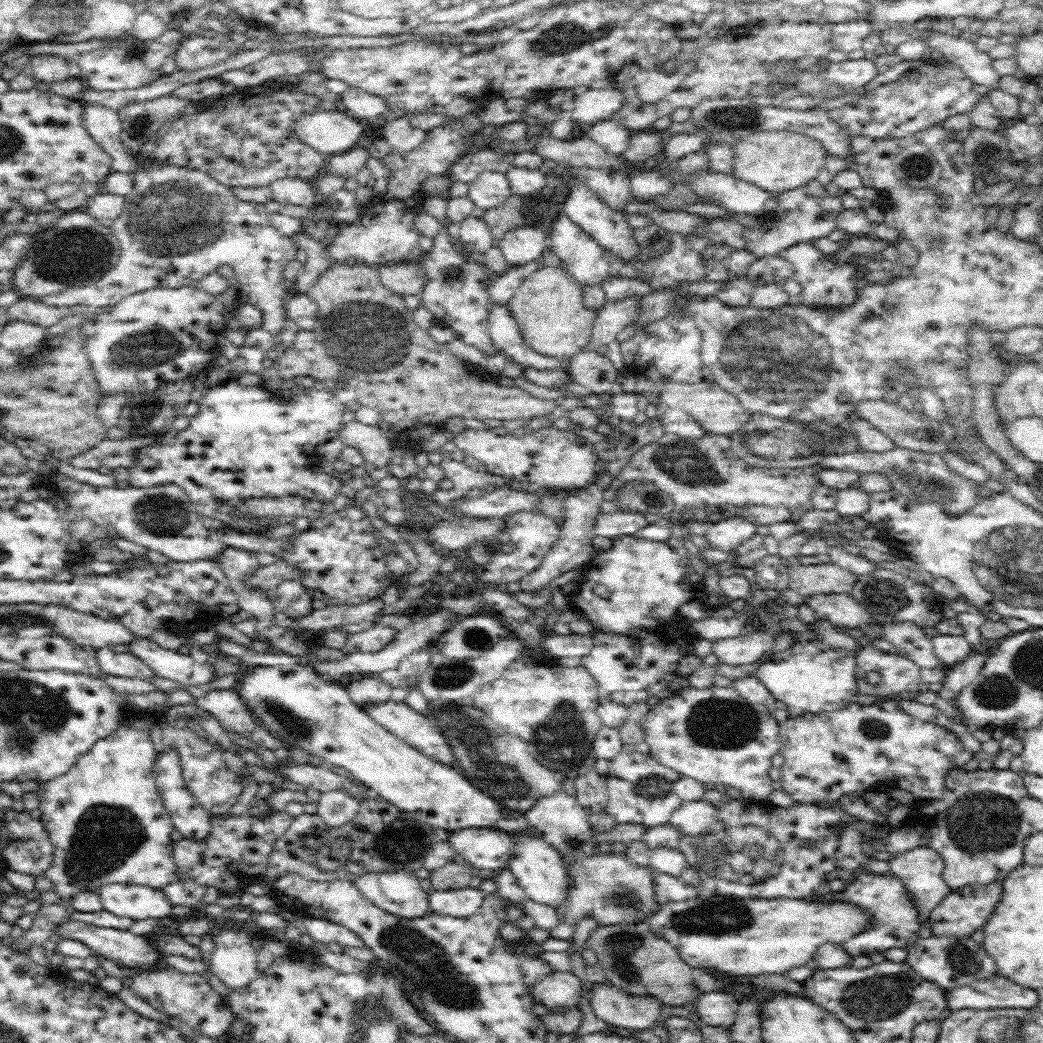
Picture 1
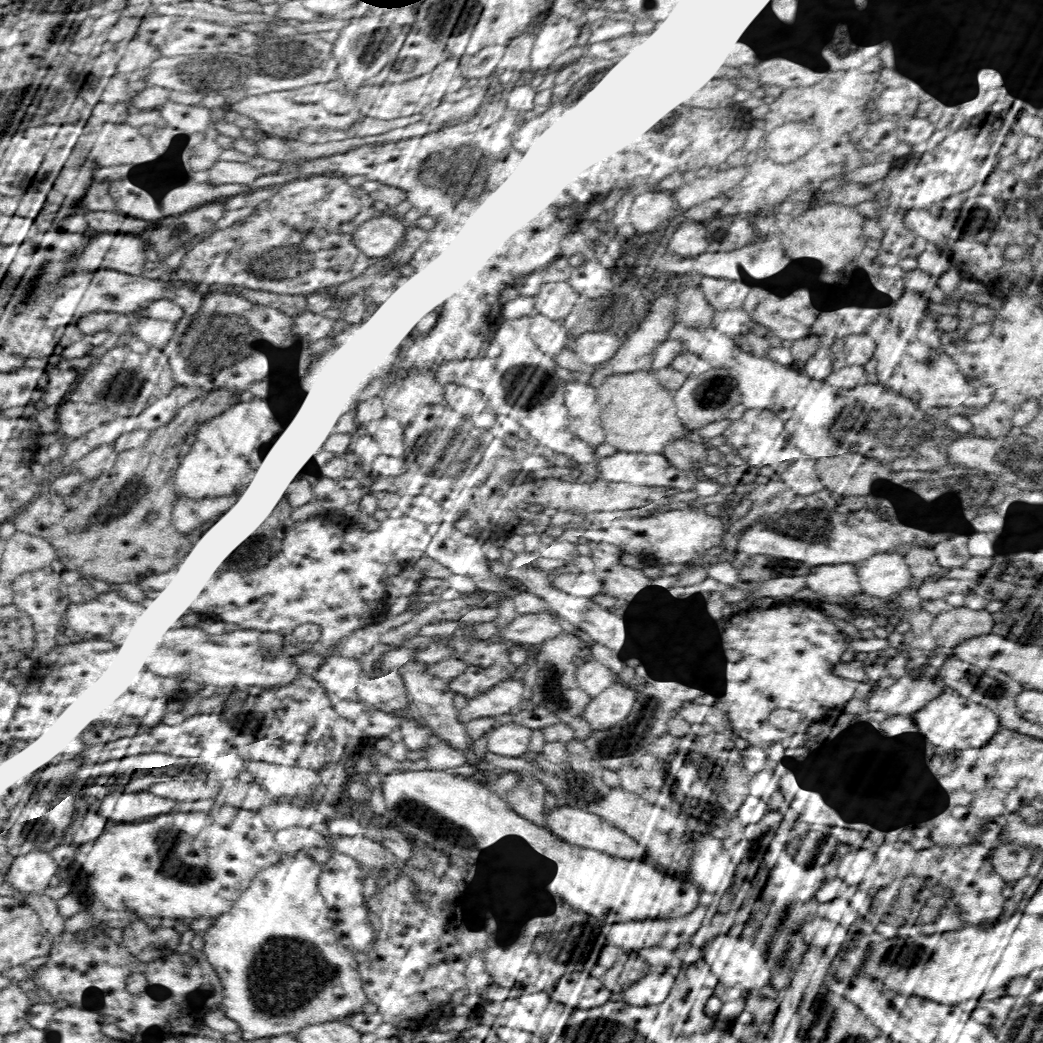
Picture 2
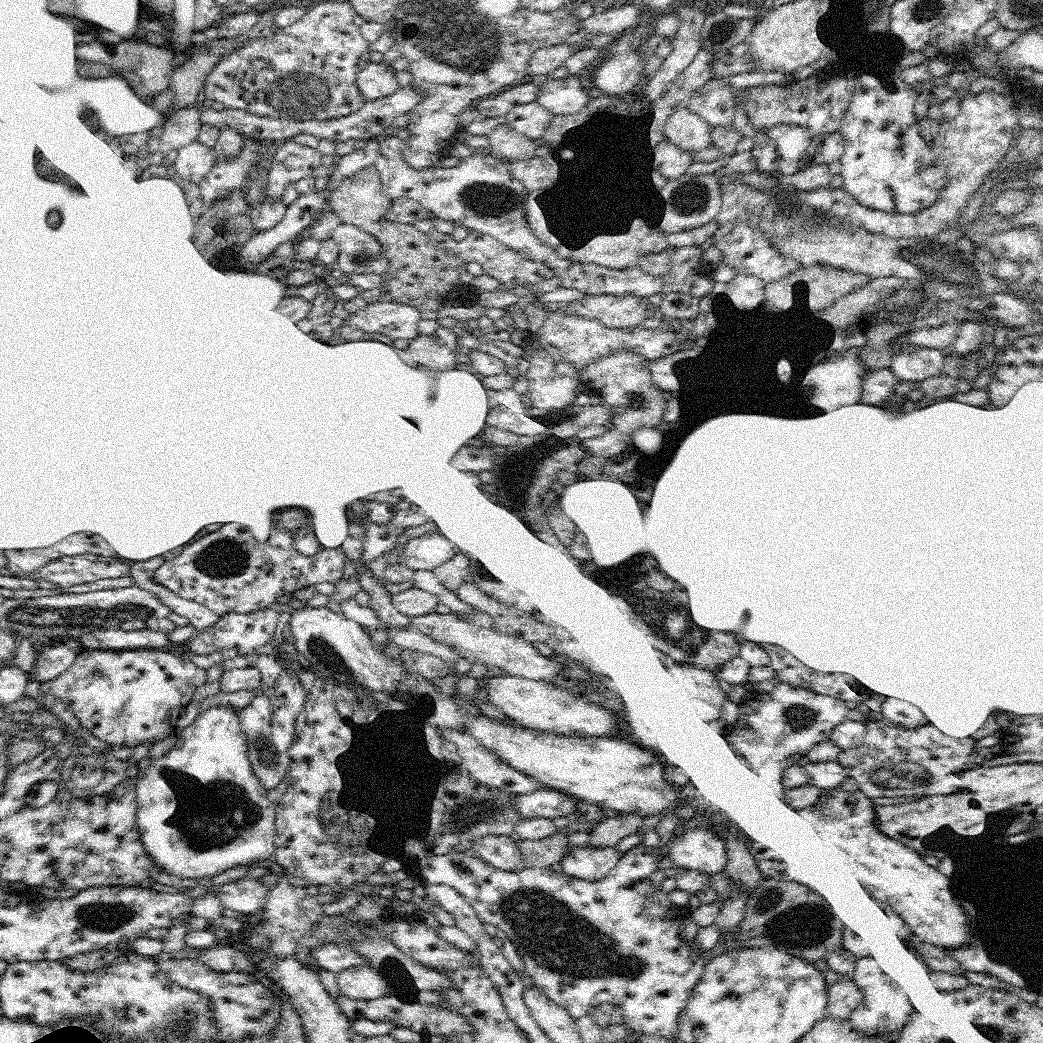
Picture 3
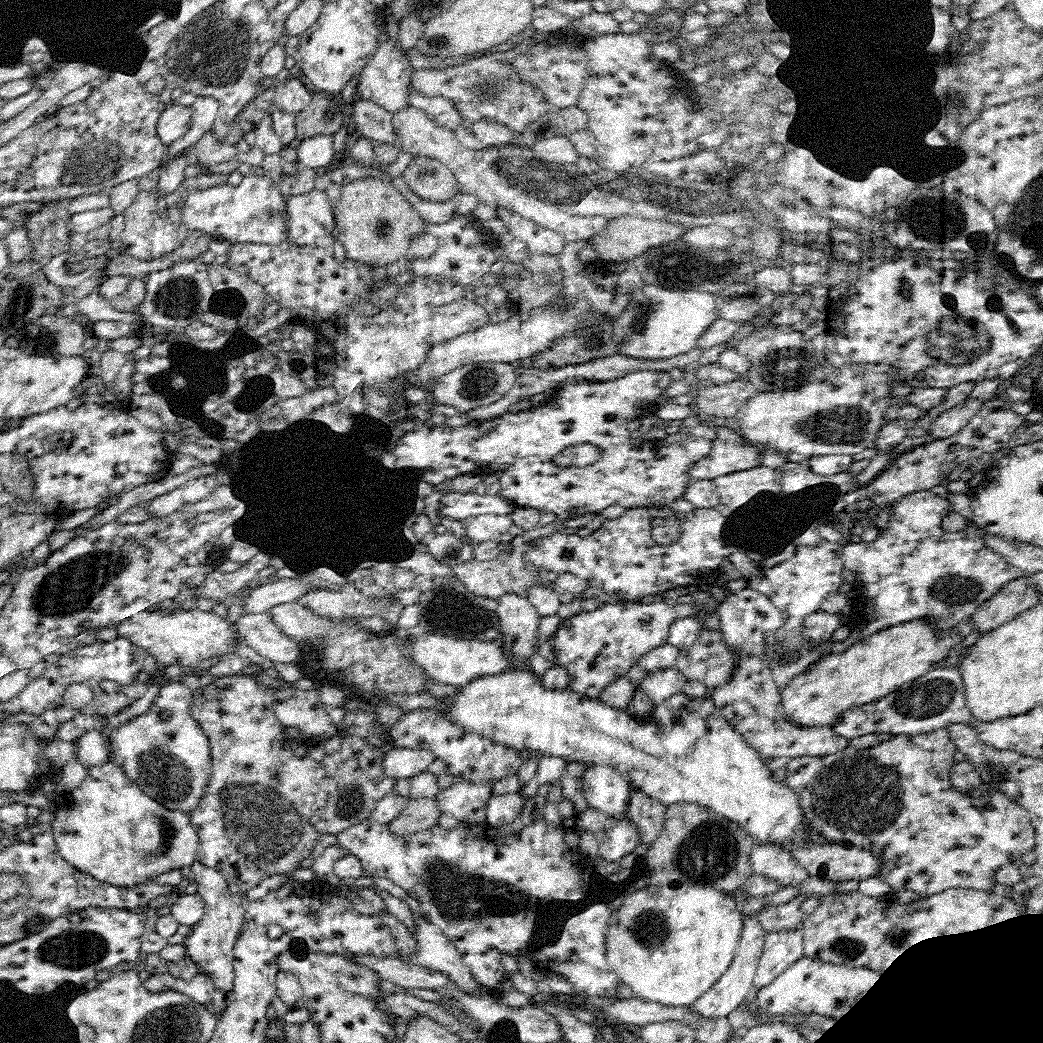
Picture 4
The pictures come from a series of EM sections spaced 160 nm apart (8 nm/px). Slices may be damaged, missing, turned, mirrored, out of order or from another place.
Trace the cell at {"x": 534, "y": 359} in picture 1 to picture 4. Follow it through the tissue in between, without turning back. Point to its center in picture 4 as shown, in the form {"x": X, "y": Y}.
{"x": 309, "y": 219}

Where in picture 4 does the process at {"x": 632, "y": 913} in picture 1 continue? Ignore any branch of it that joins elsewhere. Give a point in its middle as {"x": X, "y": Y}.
{"x": 519, "y": 623}

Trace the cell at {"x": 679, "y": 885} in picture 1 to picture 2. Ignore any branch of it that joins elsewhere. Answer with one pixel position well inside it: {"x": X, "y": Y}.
{"x": 818, "y": 932}

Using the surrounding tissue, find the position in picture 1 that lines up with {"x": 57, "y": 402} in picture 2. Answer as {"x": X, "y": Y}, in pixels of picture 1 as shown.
{"x": 8, "y": 266}

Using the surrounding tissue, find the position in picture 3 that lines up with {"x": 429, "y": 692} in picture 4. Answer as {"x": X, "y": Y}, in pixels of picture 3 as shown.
{"x": 543, "y": 748}

